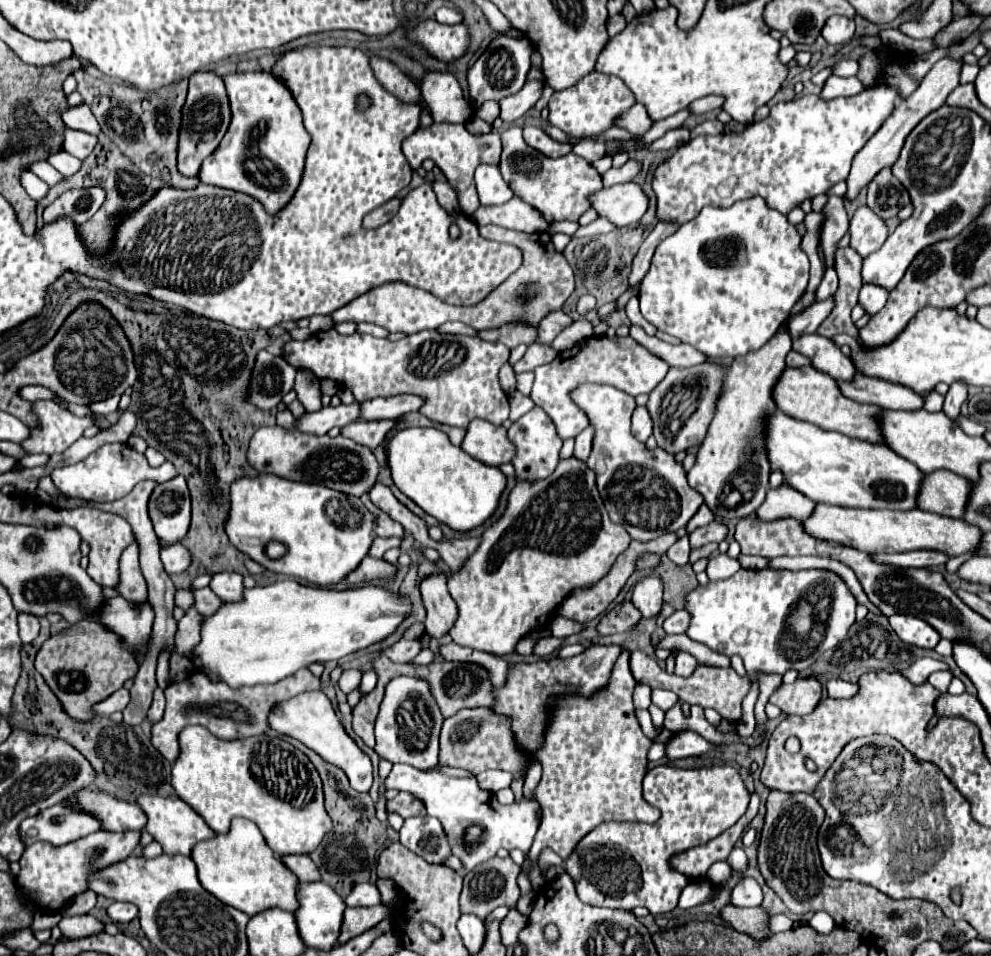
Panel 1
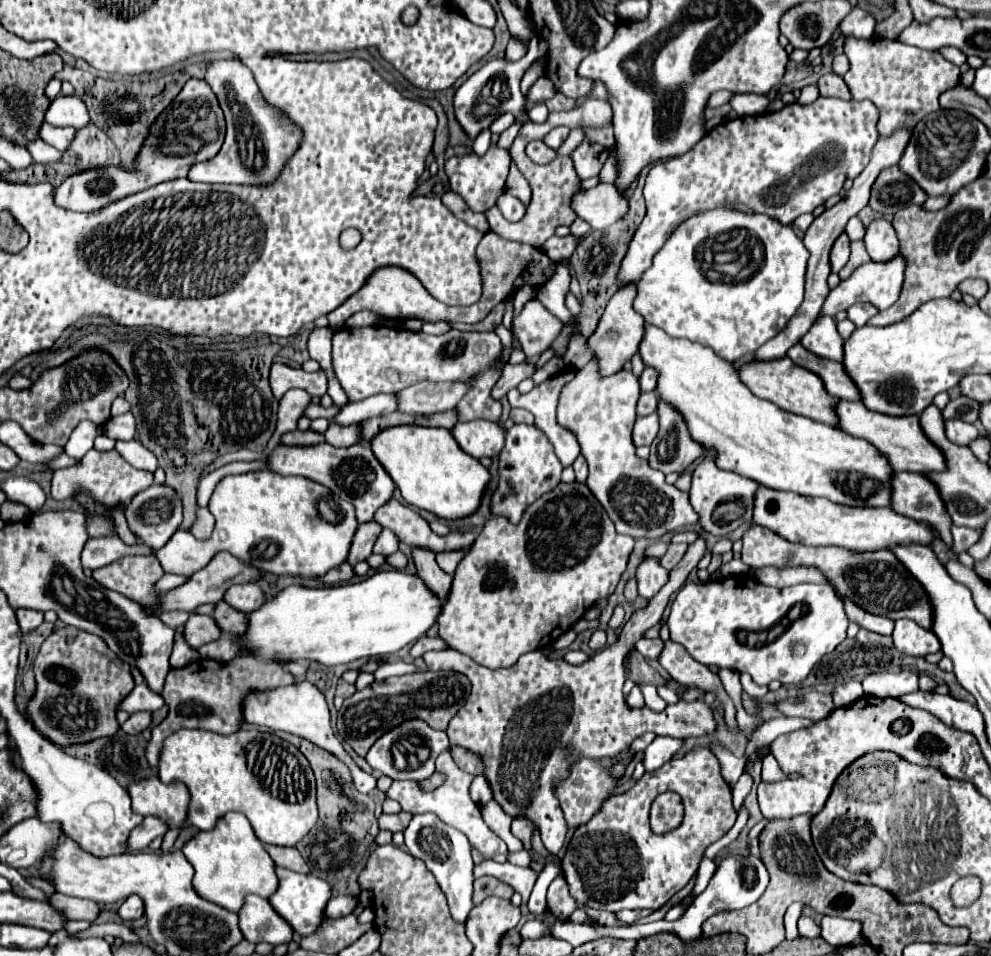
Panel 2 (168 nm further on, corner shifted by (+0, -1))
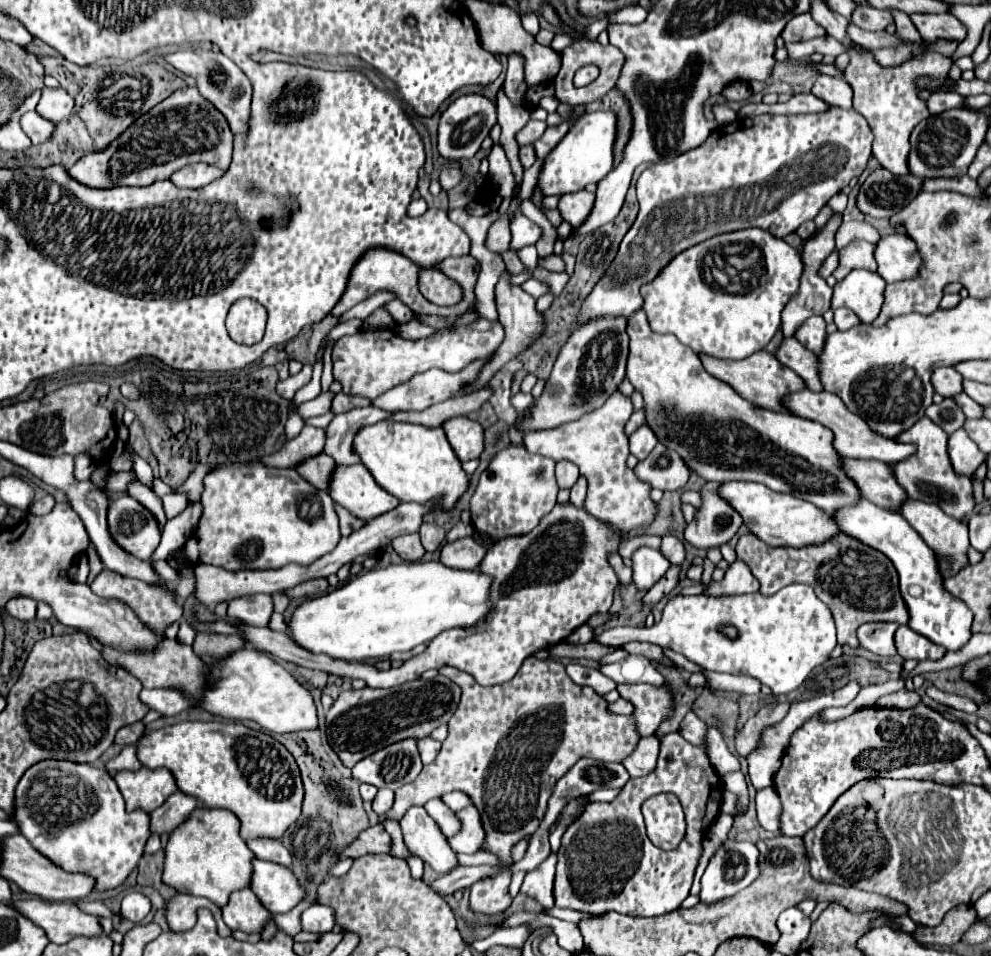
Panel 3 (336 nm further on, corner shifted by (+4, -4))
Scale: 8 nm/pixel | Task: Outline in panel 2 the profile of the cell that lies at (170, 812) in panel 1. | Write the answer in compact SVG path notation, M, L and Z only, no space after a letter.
M155 774L129 784L127 792L133 800L133 812L143 816L161 816L163 820L169 820L169 828L179 826L187 816L189 792L181 782L163 784Z

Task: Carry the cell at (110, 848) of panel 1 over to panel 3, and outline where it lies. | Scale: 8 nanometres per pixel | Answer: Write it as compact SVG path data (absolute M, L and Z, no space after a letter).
M181 791L173 793L157 811L153 811L151 817L151 833L157 835L169 835L177 829L177 825L185 823L185 819L193 813L197 807L197 799L183 795Z

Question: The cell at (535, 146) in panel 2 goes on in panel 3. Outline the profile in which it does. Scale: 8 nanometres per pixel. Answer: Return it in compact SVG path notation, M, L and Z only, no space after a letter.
M525 145L525 147L521 147L521 149L519 149L519 157L521 157L523 167L529 169L529 167L535 163L535 159L537 159L537 155L535 155L535 151L533 151L533 145Z

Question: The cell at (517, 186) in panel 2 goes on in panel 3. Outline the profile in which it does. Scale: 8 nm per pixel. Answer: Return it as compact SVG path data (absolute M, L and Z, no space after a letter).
M513 53L511 57L507 57L507 73L505 73L503 89L515 107L523 107L521 95L525 95L525 87L527 83L523 79L523 57Z

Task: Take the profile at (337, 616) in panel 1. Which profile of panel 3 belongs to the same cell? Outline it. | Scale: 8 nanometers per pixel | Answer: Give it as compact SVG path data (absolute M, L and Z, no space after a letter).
M419 561L419 563L401 563L363 571L357 577L349 579L339 589L325 593L315 599L307 599L295 607L287 629L291 639L307 649L309 653L323 653L333 659L345 661L367 661L383 659L395 651L411 651L419 643L429 643L441 631L451 627L471 627L483 619L489 609L489 585L491 579L477 571L461 571L441 565L439 561Z

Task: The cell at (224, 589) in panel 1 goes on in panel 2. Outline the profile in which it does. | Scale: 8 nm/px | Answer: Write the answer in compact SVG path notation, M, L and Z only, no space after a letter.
M239 584L239 586L233 586L229 588L229 592L225 594L225 602L239 610L239 612L255 612L263 606L265 602L265 594L261 590L261 586L257 584Z

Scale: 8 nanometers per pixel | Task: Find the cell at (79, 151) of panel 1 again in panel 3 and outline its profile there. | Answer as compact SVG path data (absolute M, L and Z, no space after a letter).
M29 111L21 117L21 129L33 141L33 145L49 141L49 135L53 135L53 127L55 125L37 115L37 111Z

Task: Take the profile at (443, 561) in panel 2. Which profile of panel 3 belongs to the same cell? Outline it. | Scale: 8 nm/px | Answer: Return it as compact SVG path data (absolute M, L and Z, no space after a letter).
M473 537L457 539L455 543L445 543L441 547L439 561L445 563L447 567L455 567L455 569L477 569L485 551L487 549L481 547Z

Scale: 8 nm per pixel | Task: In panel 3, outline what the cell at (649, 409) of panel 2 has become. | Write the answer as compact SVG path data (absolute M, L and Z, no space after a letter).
M639 409L639 411L635 411L635 413L629 417L629 421L627 421L627 425L625 425L625 427L627 427L627 429L625 429L627 435L631 435L631 433L633 433L637 427L641 427L643 423L645 423L645 413L643 413L643 409Z

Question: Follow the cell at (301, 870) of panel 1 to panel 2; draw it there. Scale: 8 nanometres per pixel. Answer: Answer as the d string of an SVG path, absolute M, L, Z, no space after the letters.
M265 846L265 850L269 852L269 856L273 858L273 862L277 866L285 866L289 870L303 872L303 874L309 872L307 862L301 858L297 848L293 848L293 846Z

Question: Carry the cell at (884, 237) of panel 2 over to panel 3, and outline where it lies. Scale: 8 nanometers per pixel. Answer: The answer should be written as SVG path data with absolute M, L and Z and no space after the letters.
M899 233L885 235L877 241L875 261L877 261L877 273L887 283L911 279L913 275L917 275L917 269L921 265L915 243Z

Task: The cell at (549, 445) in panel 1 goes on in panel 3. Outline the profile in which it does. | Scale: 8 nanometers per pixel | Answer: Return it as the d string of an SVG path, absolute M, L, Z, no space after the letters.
M509 443L503 447L481 473L475 495L471 497L473 527L487 533L493 541L531 531L541 515L549 513L557 501L555 461L545 455L525 451L525 445Z

